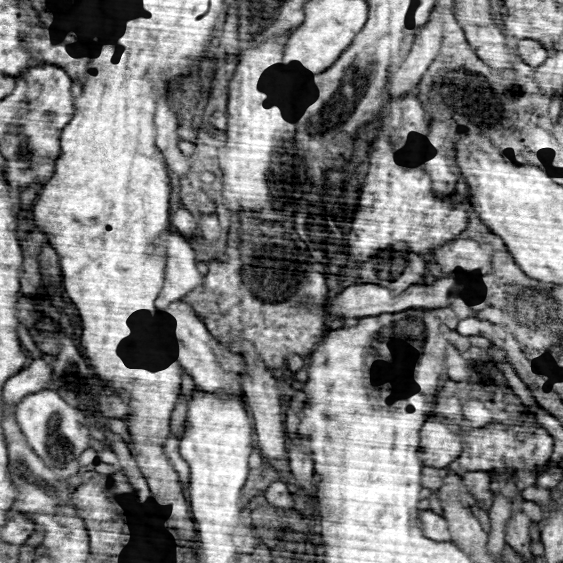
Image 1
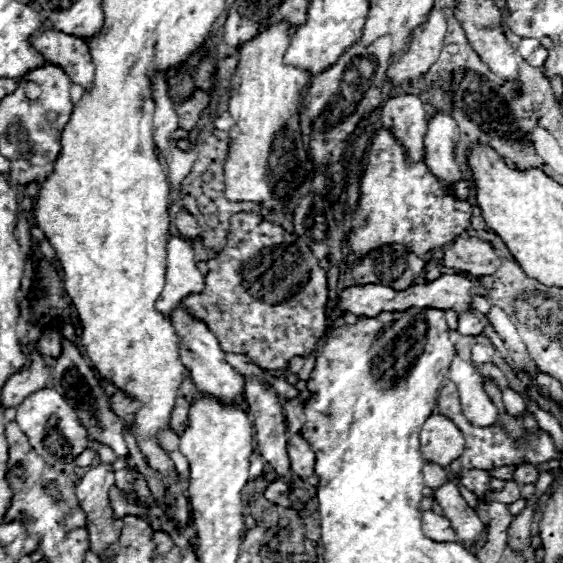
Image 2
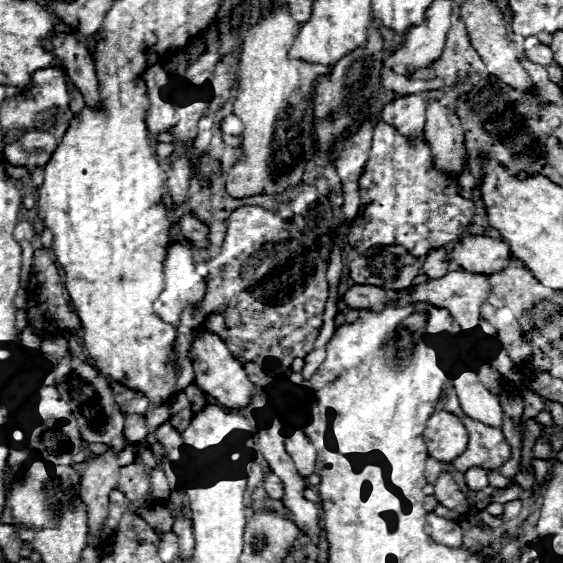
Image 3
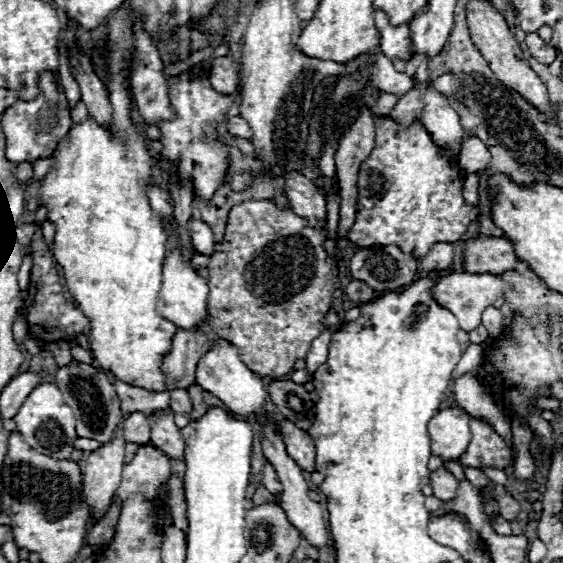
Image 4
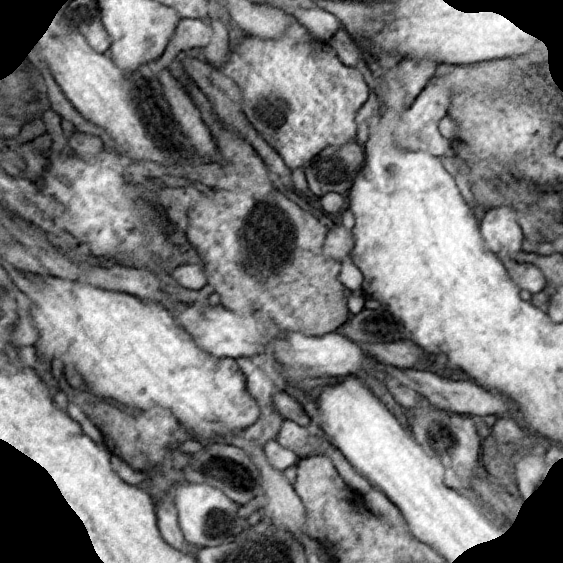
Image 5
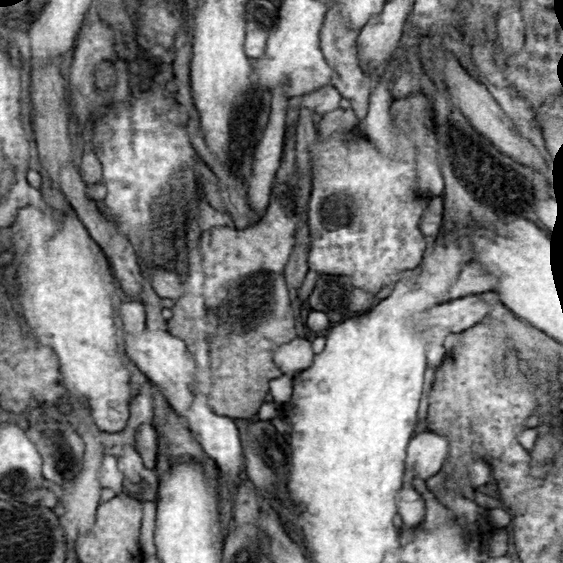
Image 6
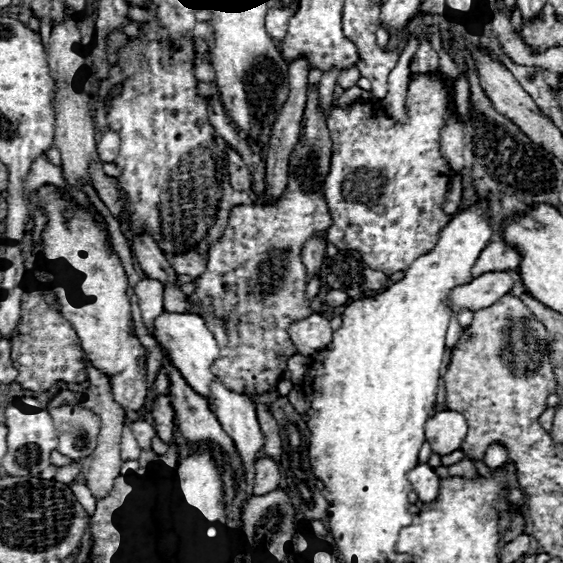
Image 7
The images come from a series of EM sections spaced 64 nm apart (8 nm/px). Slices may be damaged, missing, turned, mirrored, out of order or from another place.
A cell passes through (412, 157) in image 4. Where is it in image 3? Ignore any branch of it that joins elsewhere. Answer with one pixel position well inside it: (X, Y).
(407, 202)

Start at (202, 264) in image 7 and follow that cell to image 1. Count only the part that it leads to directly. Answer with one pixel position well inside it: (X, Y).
(181, 219)

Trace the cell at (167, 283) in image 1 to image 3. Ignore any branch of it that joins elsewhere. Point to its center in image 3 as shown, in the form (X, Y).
(185, 288)

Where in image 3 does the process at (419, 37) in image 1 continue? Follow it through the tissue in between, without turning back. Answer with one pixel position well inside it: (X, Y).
(425, 43)

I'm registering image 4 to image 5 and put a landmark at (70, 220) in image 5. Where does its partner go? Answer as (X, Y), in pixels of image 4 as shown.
(161, 113)

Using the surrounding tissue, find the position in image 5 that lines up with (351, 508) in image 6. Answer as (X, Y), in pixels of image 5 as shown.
(482, 318)

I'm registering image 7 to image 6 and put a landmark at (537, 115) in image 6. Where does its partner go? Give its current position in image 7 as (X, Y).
(556, 94)

